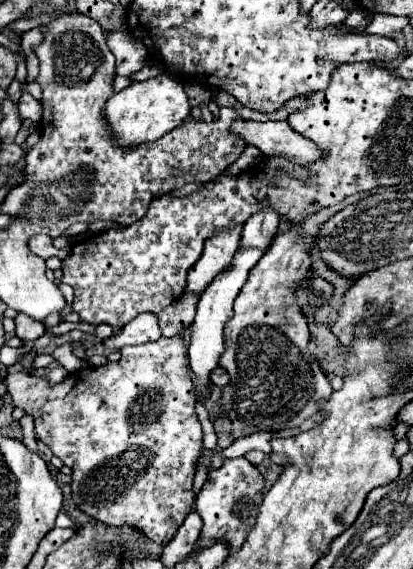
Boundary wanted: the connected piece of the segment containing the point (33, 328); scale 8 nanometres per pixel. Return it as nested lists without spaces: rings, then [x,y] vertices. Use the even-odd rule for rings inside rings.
[[[18,314],[16,316],[16,336],[22,342],[34,342],[44,334],[44,324],[30,318],[28,314]]]

